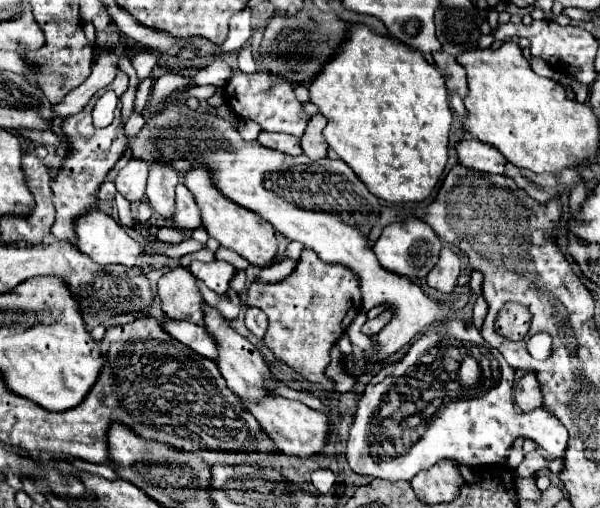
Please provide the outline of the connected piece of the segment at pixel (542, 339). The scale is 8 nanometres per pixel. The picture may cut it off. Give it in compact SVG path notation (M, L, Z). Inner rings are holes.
M535 333L527 342L527 349L532 357L545 361L551 357L551 337L549 333Z

